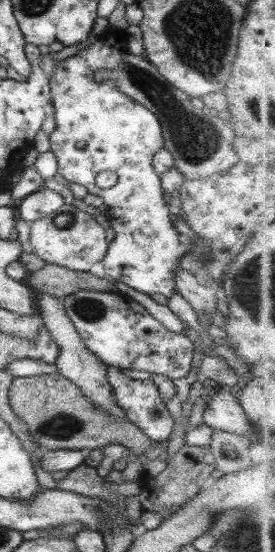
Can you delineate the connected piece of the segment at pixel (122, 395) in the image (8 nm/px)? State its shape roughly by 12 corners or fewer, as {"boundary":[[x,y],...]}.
{"boundary":[[107,366],[106,380],[128,421],[151,442],[172,432],[173,417],[151,380]]}

